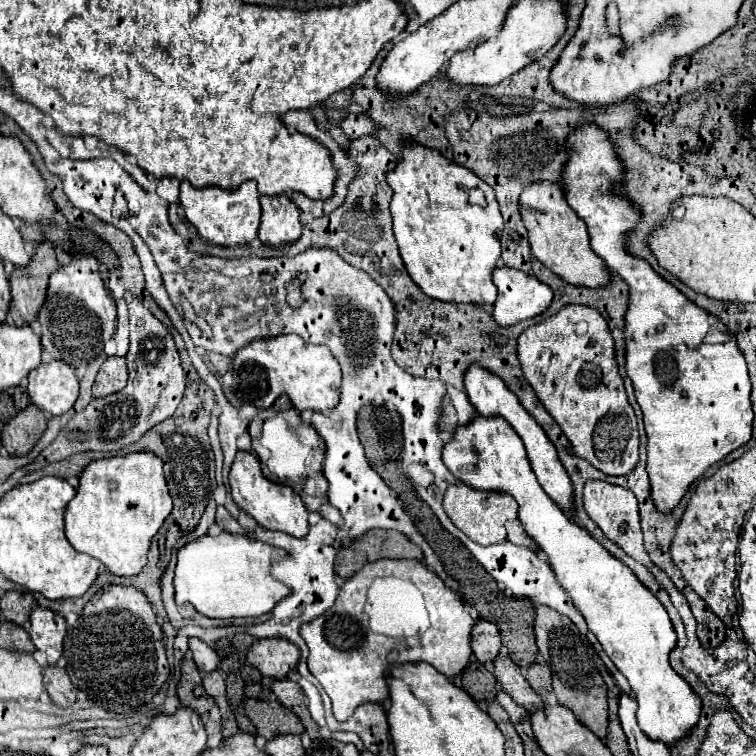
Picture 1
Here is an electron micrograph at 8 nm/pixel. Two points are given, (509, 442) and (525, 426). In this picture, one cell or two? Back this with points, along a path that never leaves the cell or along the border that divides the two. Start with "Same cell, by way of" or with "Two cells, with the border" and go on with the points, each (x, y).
Two cells, with the border (477, 413), (482, 416), (499, 416), (501, 419), (508, 421), (509, 427), (516, 431), (516, 434), (524, 443), (529, 463), (540, 486), (558, 506)

